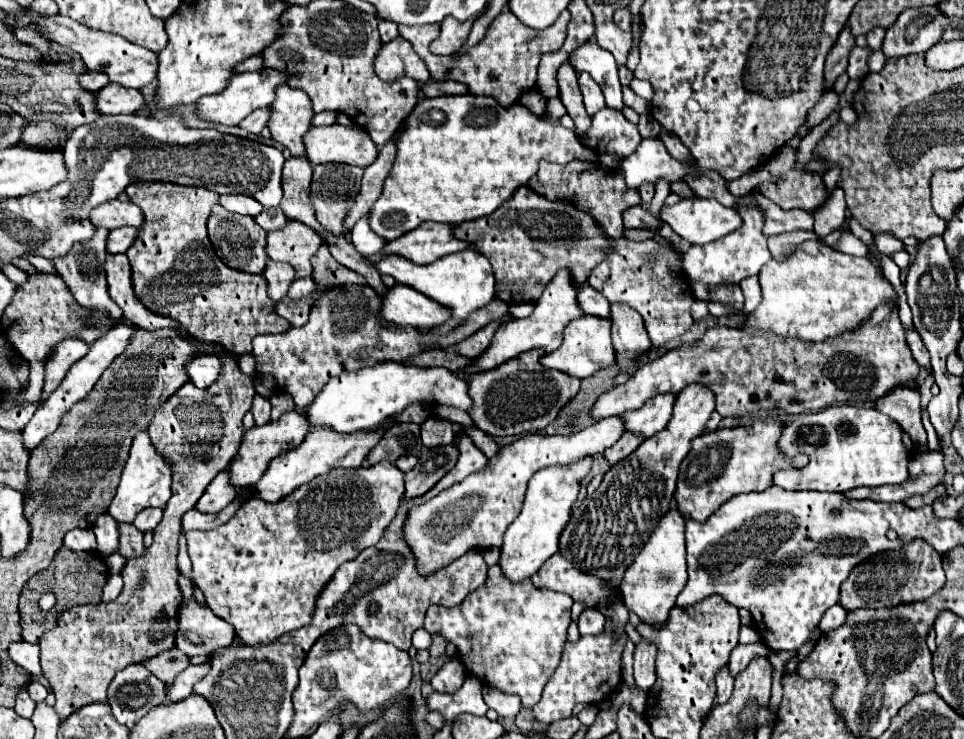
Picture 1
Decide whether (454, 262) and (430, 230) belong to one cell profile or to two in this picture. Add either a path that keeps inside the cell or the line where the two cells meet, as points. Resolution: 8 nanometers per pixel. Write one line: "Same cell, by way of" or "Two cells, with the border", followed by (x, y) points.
Two cells, with the border (383, 253), (396, 253), (405, 257), (405, 259), (409, 259), (409, 261), (413, 261), (413, 263), (426, 265), (449, 253), (471, 247)

